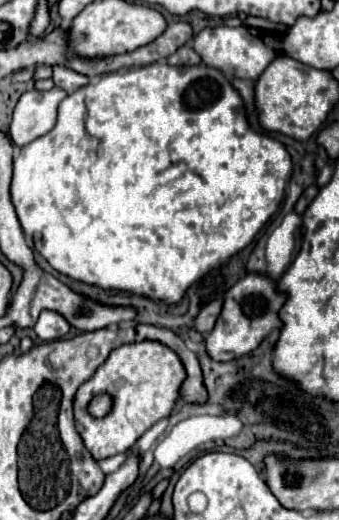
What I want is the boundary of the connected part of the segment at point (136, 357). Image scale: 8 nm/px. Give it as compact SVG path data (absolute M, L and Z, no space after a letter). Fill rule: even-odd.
M159 341L129 343L129 345L121 345L121 347L113 349L109 359L95 371L95 375L89 381L85 381L79 387L79 391L75 395L75 425L77 425L77 431L79 431L87 451L93 455L93 459L99 461L99 459L105 459L105 457L111 457L117 453L125 453L153 423L157 423L163 417L169 417L179 399L179 389L181 389L183 381L185 381L185 367L183 367L181 359L177 357L177 353L173 353L167 345L163 345ZM99 393L111 393L115 399L113 411L103 419L95 419L87 413L89 401Z

